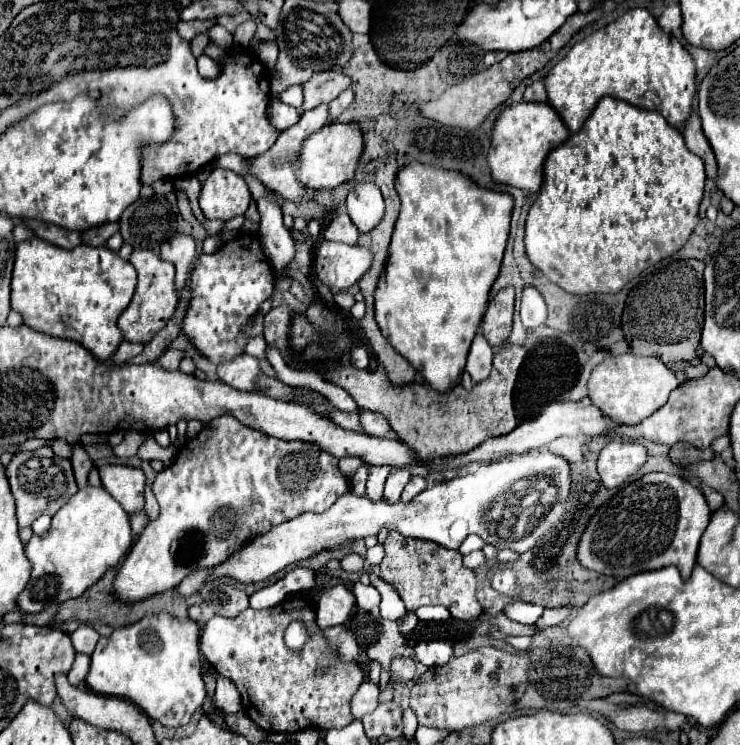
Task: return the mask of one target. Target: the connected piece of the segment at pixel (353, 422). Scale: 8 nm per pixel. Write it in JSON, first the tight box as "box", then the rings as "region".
{"box":[328,409,364,433],"region":[[[332,409],[332,413],[328,415],[332,421],[336,421],[336,425],[344,427],[344,429],[350,429],[354,433],[364,433],[362,431],[362,425],[360,425],[360,411],[354,411],[354,413],[344,413],[344,411],[338,411],[338,409]]]}

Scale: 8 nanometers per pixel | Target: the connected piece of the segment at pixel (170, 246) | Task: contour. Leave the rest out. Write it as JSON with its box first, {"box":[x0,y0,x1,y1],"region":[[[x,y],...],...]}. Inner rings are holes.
{"box":[160,235,196,291],"region":[[[176,235],[176,237],[170,237],[168,241],[164,241],[162,249],[160,249],[160,257],[164,261],[170,261],[174,263],[176,267],[176,287],[178,291],[184,289],[188,277],[190,277],[190,271],[194,267],[194,259],[196,259],[196,243],[190,235]]]}

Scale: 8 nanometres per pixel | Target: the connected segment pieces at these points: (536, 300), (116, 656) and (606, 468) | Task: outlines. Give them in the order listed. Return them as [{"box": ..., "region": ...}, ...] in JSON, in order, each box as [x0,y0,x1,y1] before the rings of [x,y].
[{"box":[520,285,546,329],"region":[[[526,285],[522,291],[522,307],[520,317],[526,329],[536,329],[546,321],[546,303],[540,291],[532,285]]]},{"box":[86,613,206,727],"region":[[[158,613],[152,617],[144,617],[132,625],[114,629],[110,637],[100,637],[98,647],[92,653],[92,665],[86,675],[86,683],[94,693],[124,697],[132,701],[150,719],[160,721],[162,725],[168,725],[168,727],[188,725],[194,711],[204,703],[204,697],[206,697],[204,679],[202,679],[202,663],[200,663],[198,623],[192,619],[178,621],[170,613]]]},{"box":[598,441,646,489],"region":[[[610,441],[598,455],[598,473],[608,489],[630,479],[646,463],[646,449],[640,443]]]}]

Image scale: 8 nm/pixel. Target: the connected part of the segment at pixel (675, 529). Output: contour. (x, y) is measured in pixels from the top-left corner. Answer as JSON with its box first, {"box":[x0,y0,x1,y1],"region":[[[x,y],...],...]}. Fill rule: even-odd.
{"box":[576,473,710,581],"region":[[[648,473],[620,489],[602,509],[596,509],[596,515],[588,521],[588,529],[584,529],[584,537],[580,537],[576,555],[586,569],[616,579],[676,565],[686,581],[696,565],[700,537],[708,521],[710,509],[696,485],[678,475]]]}

